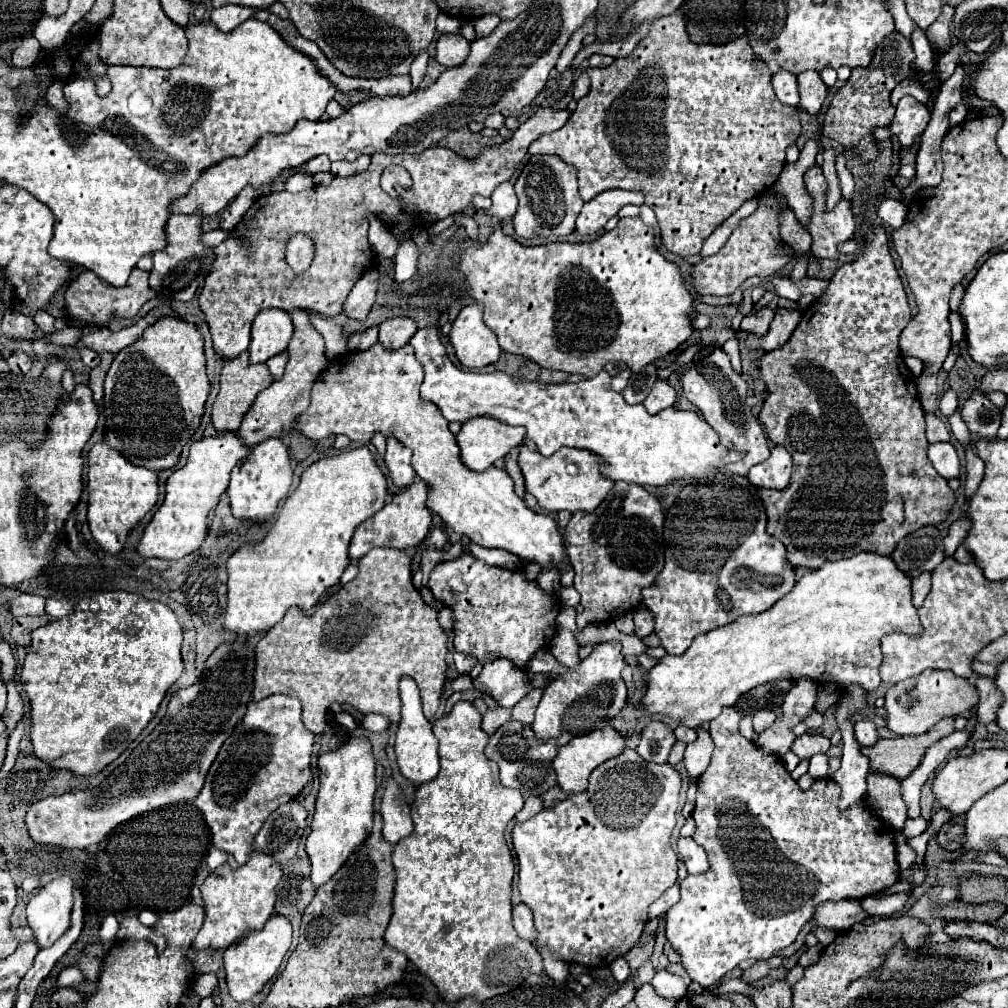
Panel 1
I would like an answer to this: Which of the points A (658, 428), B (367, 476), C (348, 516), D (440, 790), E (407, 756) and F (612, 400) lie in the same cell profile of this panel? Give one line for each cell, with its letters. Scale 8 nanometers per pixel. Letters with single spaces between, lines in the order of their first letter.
A F
B C
D
E

